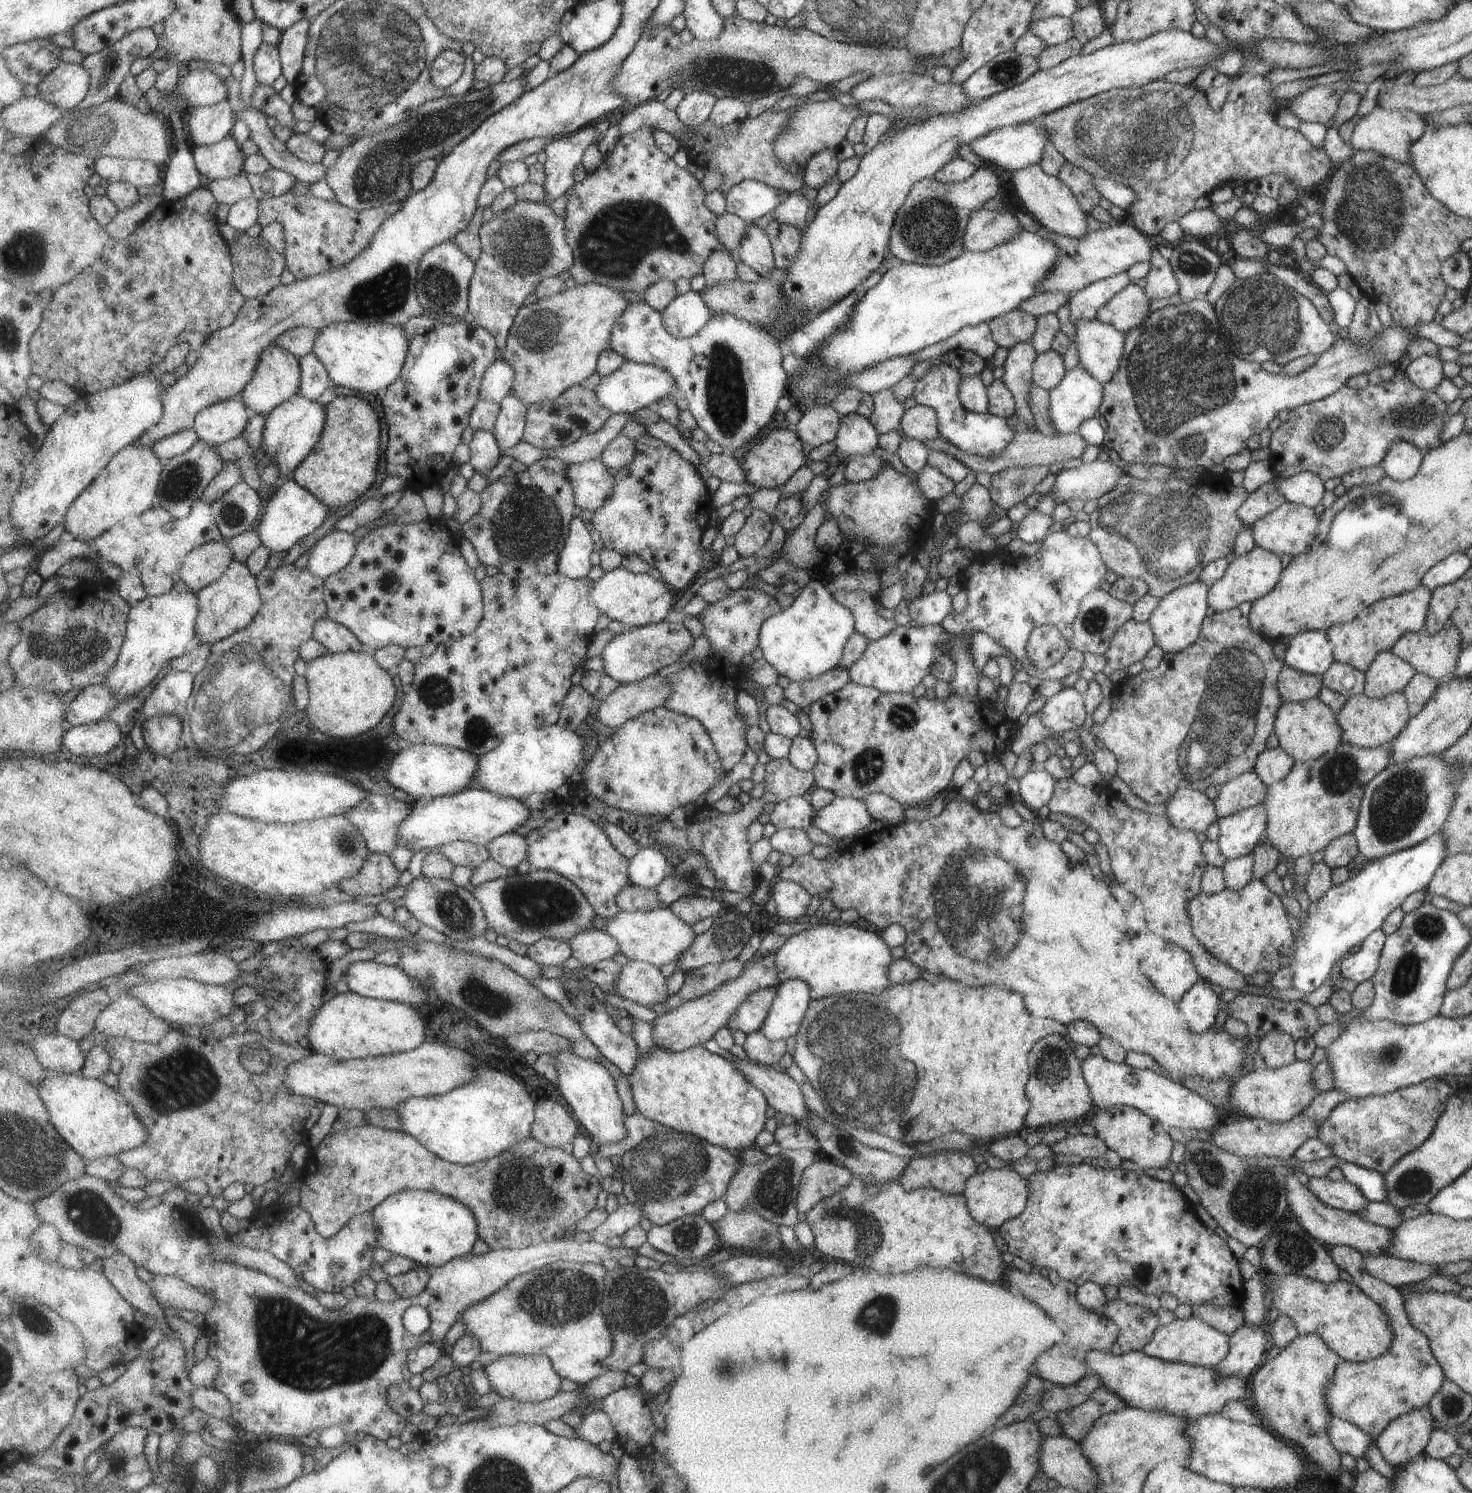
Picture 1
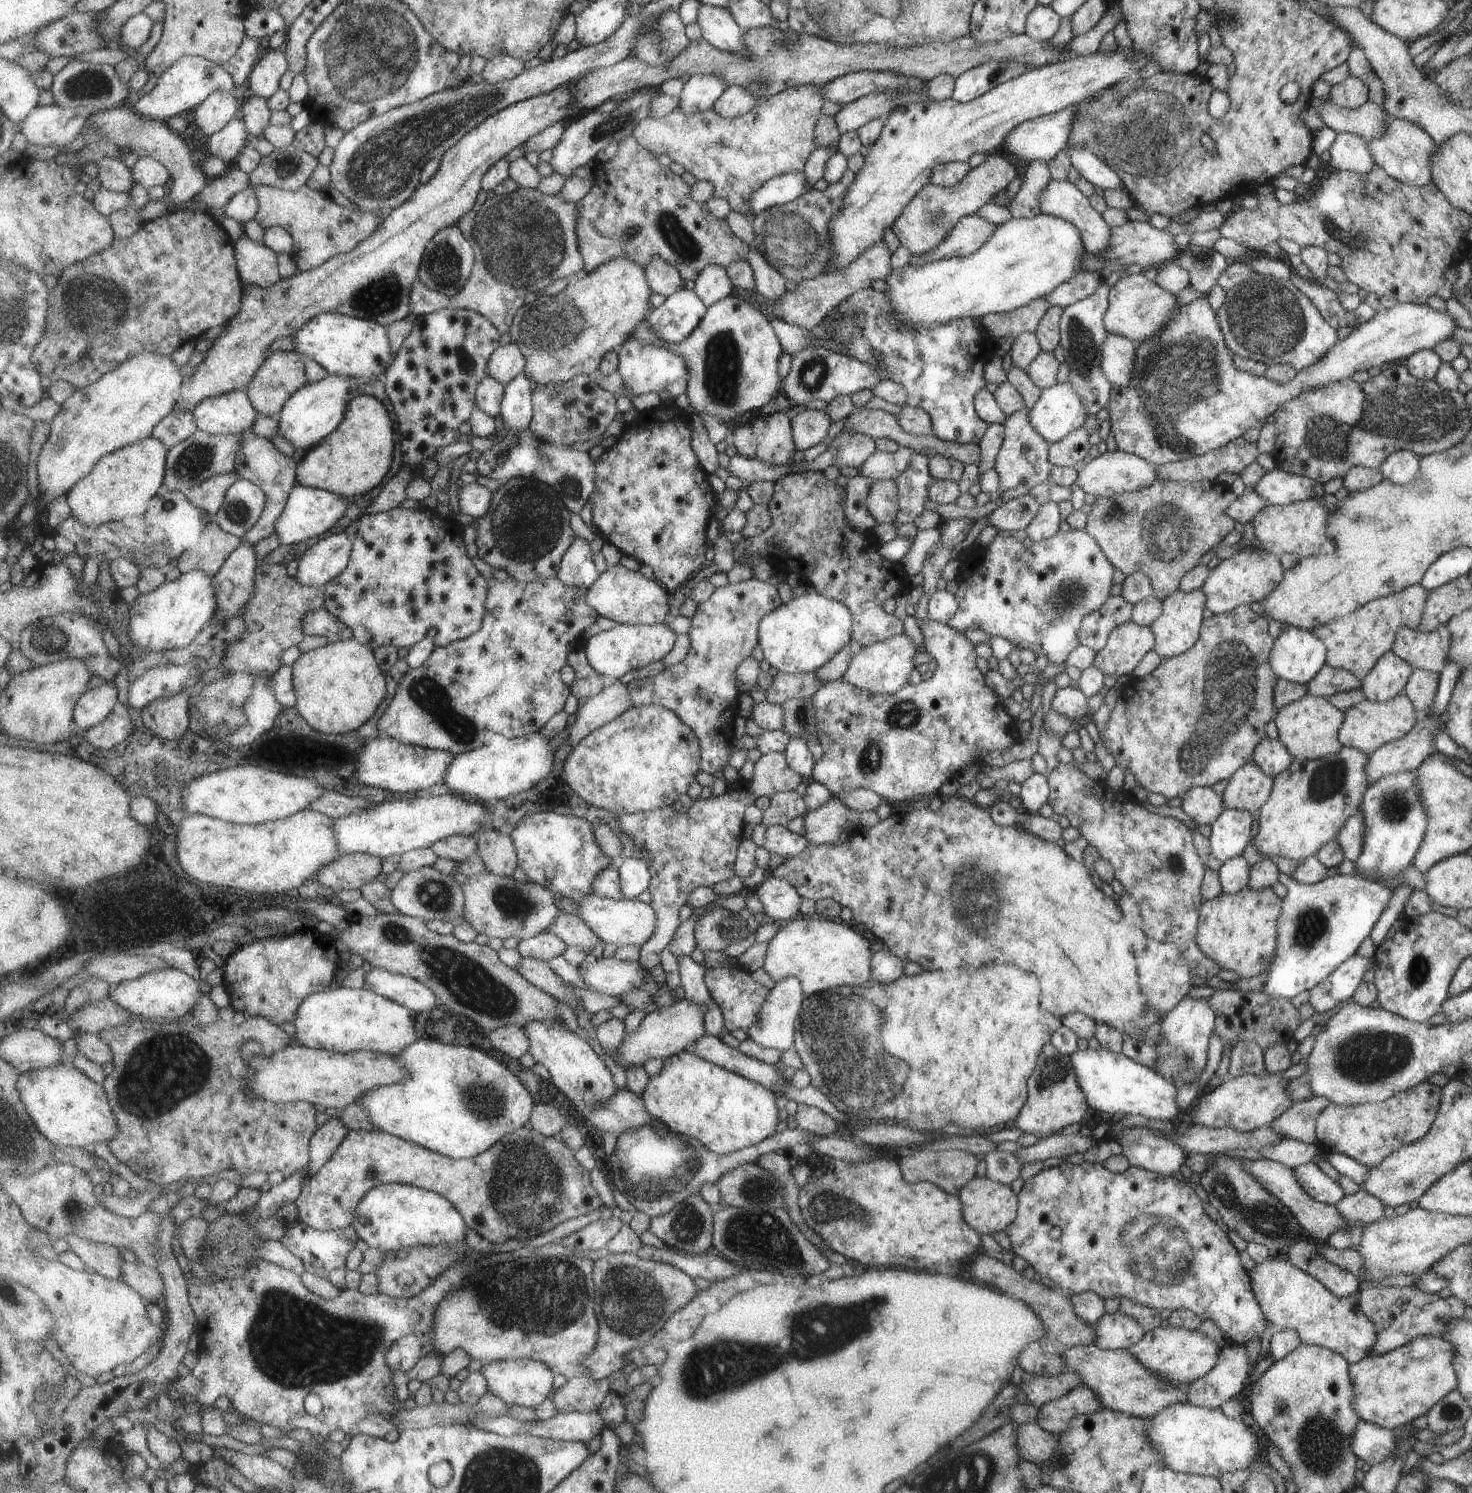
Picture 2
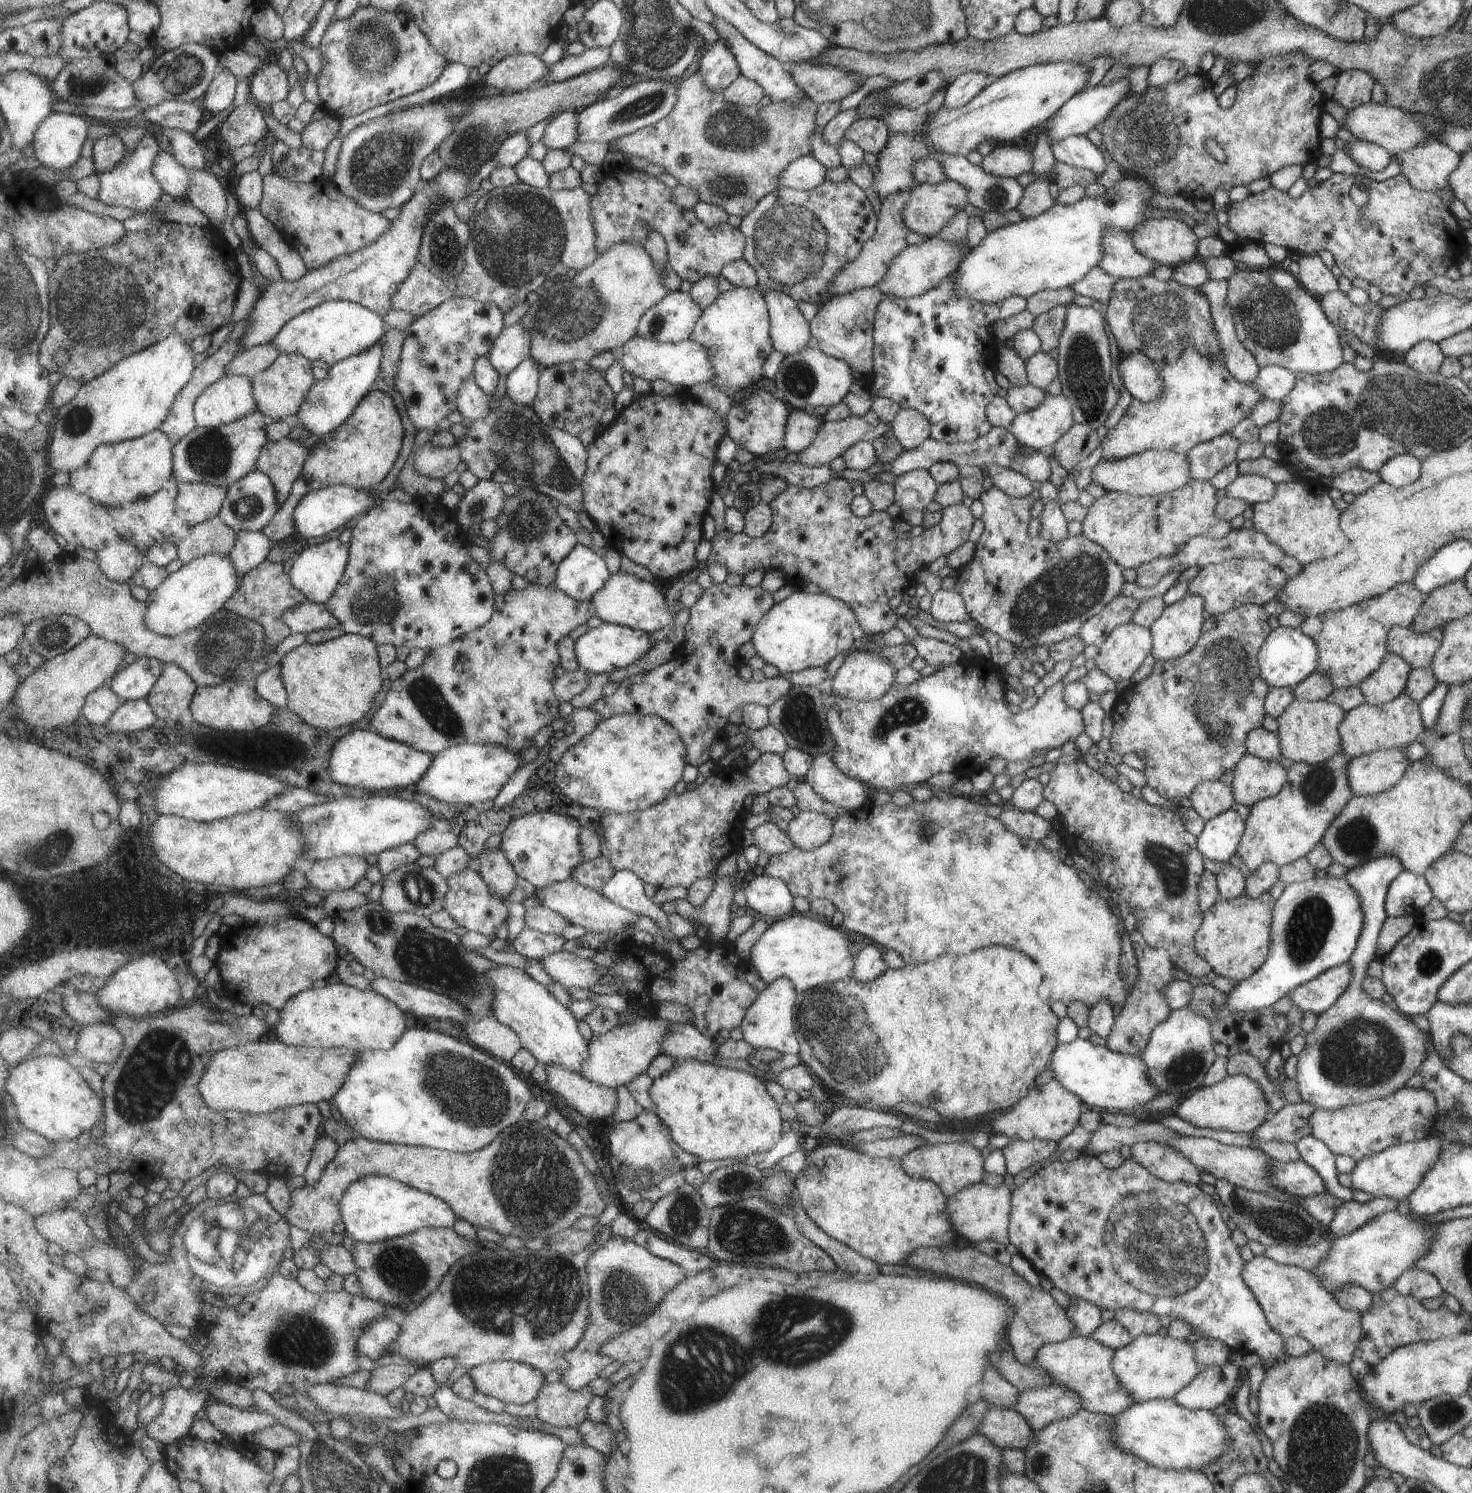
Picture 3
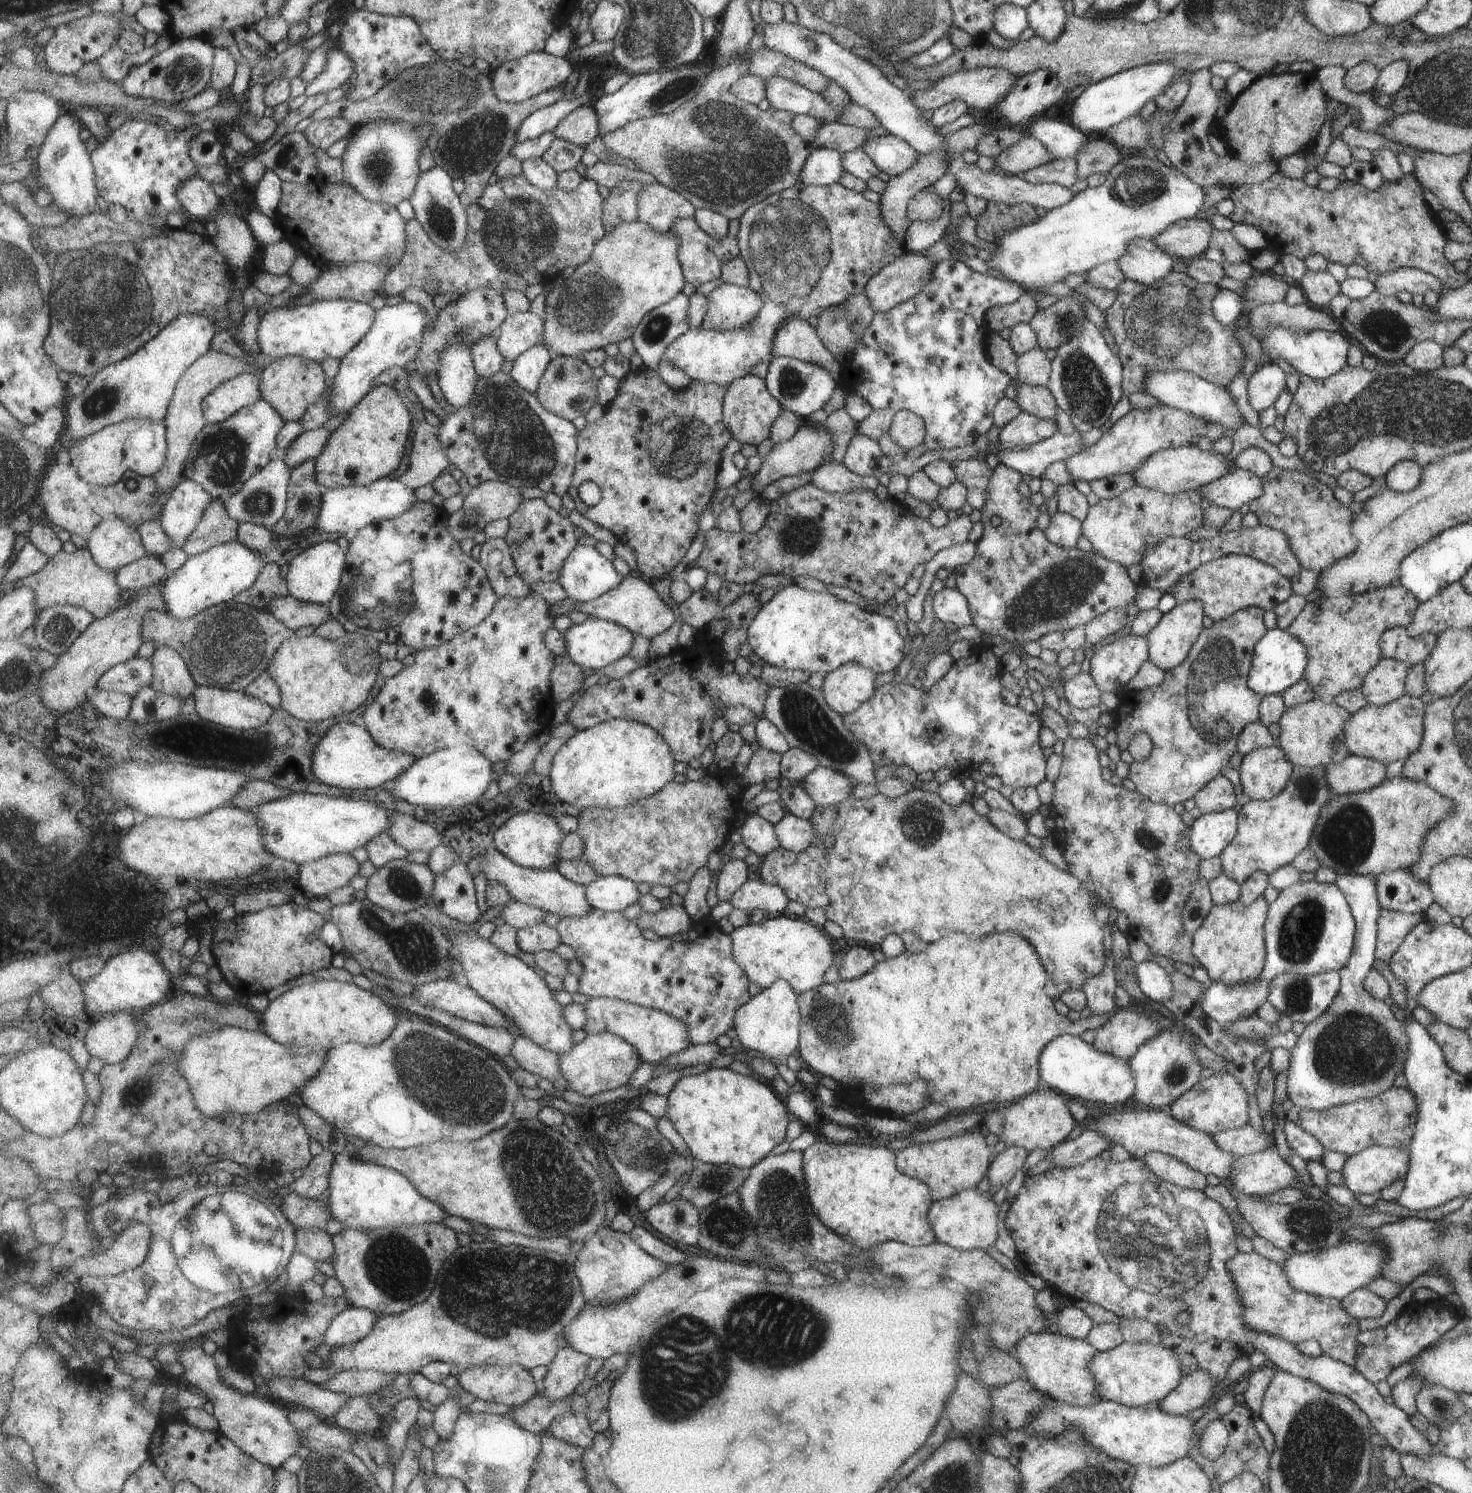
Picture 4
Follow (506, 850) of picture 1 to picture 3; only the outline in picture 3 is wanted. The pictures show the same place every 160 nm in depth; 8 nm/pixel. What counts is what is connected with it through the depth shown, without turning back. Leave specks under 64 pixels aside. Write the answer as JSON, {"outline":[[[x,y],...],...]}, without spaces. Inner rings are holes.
{"outline":[[[501,848],[484,849],[480,860],[480,873],[488,888],[500,899],[506,900],[517,882],[517,871],[506,852]]]}

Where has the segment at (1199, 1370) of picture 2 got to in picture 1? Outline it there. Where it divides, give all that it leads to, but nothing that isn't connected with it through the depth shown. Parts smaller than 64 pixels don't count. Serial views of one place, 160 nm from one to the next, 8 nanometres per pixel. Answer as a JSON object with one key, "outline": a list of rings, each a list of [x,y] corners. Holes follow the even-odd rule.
{"outline":[[[1191,1315],[1187,1319],[1173,1319],[1166,1325],[1159,1325],[1150,1342],[1140,1351],[1150,1357],[1187,1363],[1199,1367],[1215,1367],[1229,1351],[1230,1335],[1210,1327],[1197,1317]]]}

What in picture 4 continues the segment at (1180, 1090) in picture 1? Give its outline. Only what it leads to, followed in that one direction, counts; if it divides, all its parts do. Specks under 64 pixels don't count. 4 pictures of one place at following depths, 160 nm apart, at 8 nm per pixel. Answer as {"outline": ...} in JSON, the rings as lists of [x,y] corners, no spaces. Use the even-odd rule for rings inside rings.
{"outline":[[[1062,1034],[1049,1042],[1038,1058],[1045,1086],[1090,1107],[1123,1106],[1134,1094],[1134,1074],[1128,1059],[1105,1054],[1079,1036]]]}

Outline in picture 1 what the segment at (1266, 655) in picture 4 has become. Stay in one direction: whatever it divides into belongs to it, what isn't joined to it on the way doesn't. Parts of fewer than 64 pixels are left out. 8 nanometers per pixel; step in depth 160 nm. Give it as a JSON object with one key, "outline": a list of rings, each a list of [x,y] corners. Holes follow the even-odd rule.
{"outline":[[[1303,631],[1285,640],[1283,664],[1295,670],[1322,675],[1333,664],[1334,643],[1326,631]]]}

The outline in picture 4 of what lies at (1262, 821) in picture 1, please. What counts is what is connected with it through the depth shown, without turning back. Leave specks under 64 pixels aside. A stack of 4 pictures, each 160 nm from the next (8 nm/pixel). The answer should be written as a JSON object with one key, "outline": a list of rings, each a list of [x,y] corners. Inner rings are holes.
{"outline":[[[1225,809],[1216,813],[1203,813],[1190,827],[1190,845],[1201,858],[1217,856],[1233,840],[1237,832],[1238,815]]]}

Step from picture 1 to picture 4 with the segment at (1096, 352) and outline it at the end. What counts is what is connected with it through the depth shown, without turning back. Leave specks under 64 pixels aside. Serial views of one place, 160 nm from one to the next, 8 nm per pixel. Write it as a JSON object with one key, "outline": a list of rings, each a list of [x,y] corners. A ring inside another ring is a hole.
{"outline":[[[1149,371],[1142,380],[1142,392],[1153,396],[1161,405],[1184,410],[1187,414],[1227,429],[1236,430],[1245,423],[1234,399],[1224,387],[1199,378],[1199,375],[1191,371]]]}

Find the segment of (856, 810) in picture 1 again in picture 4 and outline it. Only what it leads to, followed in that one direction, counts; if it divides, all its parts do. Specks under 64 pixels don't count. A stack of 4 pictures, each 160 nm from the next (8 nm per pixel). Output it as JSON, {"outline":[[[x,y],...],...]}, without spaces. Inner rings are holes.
{"outline":[[[789,812],[773,825],[773,830],[781,848],[794,853],[803,852],[815,838],[815,826],[812,822],[797,818]]]}

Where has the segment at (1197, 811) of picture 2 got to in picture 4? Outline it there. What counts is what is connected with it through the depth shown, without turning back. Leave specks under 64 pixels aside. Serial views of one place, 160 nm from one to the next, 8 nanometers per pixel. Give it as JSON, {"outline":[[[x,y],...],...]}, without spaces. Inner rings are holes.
{"outline":[[[1219,774],[1212,778],[1202,789],[1194,794],[1194,806],[1200,814],[1216,813],[1225,809],[1231,809],[1235,805],[1235,794],[1231,782]]]}

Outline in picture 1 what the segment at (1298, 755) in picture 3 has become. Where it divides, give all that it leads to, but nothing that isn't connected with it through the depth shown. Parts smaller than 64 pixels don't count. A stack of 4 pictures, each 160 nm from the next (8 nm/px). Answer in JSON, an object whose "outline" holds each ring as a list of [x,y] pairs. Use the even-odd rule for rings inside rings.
{"outline":[[[1315,696],[1301,702],[1283,701],[1274,718],[1274,733],[1278,747],[1299,763],[1314,760],[1333,750],[1341,742],[1342,727],[1334,711]]]}

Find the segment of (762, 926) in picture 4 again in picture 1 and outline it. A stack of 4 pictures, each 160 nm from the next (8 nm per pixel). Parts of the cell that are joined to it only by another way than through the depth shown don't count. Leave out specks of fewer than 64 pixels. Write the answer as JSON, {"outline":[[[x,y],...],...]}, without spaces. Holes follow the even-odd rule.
{"outline":[[[815,924],[811,929],[791,935],[775,951],[776,974],[779,983],[787,979],[799,979],[810,987],[810,998],[825,998],[845,993],[869,993],[875,996],[889,988],[888,967],[893,958],[885,942],[871,930],[855,928],[855,925]]]}

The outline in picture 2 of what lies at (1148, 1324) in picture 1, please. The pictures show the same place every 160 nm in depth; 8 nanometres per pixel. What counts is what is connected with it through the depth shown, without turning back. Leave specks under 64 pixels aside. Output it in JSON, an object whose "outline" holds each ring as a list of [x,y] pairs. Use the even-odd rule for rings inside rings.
{"outline":[[[1118,1310],[1112,1314],[1103,1313],[1095,1327],[1095,1346],[1100,1349],[1127,1349],[1141,1341],[1145,1330],[1131,1315],[1124,1315]]]}

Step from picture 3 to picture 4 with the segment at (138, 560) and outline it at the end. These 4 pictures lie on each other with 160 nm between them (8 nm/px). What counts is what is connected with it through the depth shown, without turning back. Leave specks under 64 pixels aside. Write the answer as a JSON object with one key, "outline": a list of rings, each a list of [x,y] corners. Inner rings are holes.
{"outline":[[[112,517],[98,526],[87,538],[87,548],[94,555],[94,561],[98,562],[108,571],[119,572],[124,566],[138,561],[148,555],[148,550],[144,546],[144,540],[139,530],[129,526],[122,518]]]}

